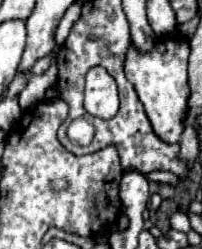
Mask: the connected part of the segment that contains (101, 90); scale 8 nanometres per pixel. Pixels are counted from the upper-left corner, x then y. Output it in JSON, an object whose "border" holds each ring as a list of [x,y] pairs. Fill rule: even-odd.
{"border":[[[92,67],[86,75],[84,109],[96,117],[114,117],[118,111],[118,89],[116,81],[106,69]]]}

